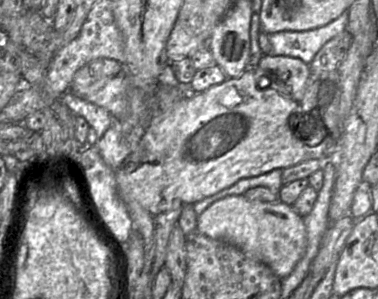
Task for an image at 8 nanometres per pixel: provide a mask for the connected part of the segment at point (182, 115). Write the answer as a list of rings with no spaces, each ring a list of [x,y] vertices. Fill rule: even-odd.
[[[249,67],[240,77],[228,78],[219,85],[192,94],[156,118],[146,129],[137,148],[115,170],[116,184],[123,202],[135,200],[152,216],[157,216],[188,204],[194,205],[242,179],[257,177],[275,169],[283,170],[307,160],[329,159],[337,143],[332,136],[316,146],[308,146],[298,140],[289,128],[288,119],[299,103],[274,89],[260,88],[260,81],[269,85],[264,71]]]

